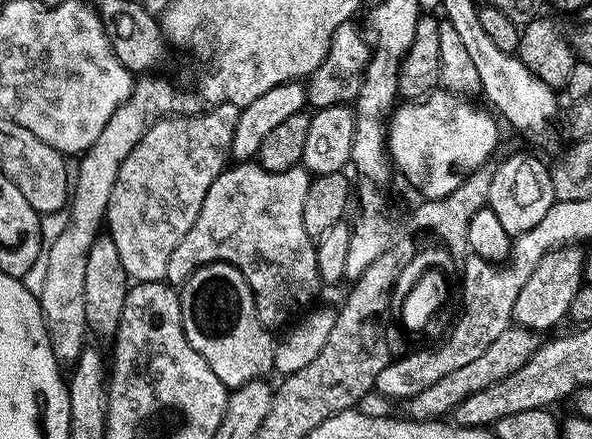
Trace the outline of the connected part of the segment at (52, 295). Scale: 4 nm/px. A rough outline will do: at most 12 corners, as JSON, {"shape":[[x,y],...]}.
{"shape":[[132,100],[79,158],[38,294],[64,367],[86,348],[86,258],[144,129]]}

